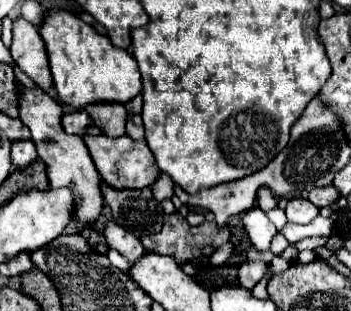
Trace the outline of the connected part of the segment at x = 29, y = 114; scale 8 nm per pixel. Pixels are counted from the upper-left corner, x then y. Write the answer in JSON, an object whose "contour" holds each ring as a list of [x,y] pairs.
{"contour":[[[25,89],[21,97],[21,121],[31,129],[31,139],[37,147],[39,157],[43,159],[47,167],[47,177],[49,177],[49,187],[59,189],[59,187],[69,187],[75,195],[75,233],[83,235],[87,239],[87,245],[91,245],[91,251],[105,255],[109,251],[109,245],[103,237],[101,231],[91,229],[89,225],[101,217],[103,211],[103,197],[101,197],[101,175],[97,167],[91,161],[91,155],[83,143],[81,137],[67,135],[61,127],[61,103],[53,97],[49,97],[43,89]]]}

